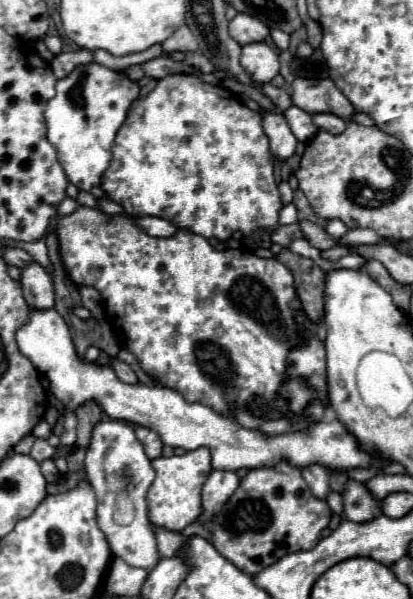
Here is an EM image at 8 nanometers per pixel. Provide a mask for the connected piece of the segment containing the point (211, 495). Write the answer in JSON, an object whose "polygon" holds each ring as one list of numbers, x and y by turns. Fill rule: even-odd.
{"polygon":[[213,469,202,487,202,513,198,521,200,523,212,521,224,509,226,501,234,495,238,485,240,479,236,472]]}

